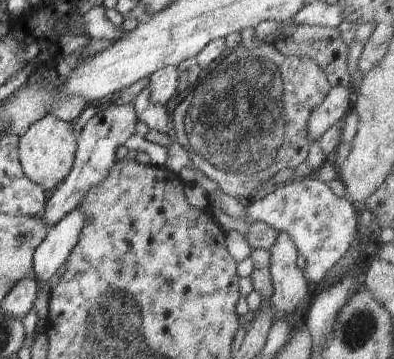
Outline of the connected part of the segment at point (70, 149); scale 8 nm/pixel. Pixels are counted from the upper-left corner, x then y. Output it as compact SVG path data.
M54 114L40 118L24 135L19 136L18 153L23 172L44 191L58 187L68 177L76 150L77 138L74 136L73 122L64 121Z

